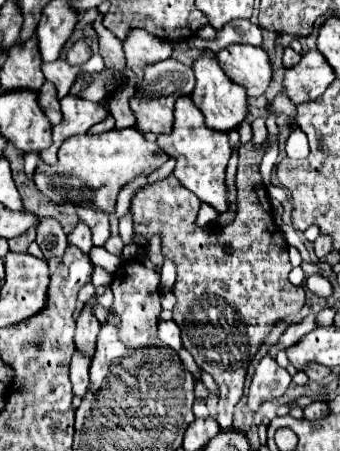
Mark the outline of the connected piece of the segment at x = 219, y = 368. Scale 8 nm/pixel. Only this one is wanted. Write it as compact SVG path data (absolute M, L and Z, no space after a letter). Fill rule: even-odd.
M253 141L241 145L239 149L239 169L237 169L237 217L231 225L219 227L219 235L213 235L211 229L195 227L195 217L199 213L199 198L185 189L173 175L155 185L141 187L131 201L133 211L133 225L135 231L145 235L147 239L159 233L163 237L163 255L169 257L177 265L177 283L175 283L175 297L177 305L173 309L173 321L181 327L183 347L195 357L197 365L207 371L215 383L219 385L219 405L217 405L217 421L223 431L233 429L233 407L239 403L243 395L243 383L249 363L253 361L255 353L263 345L265 337L273 331L279 321L285 321L289 315L297 313L305 305L305 291L303 287L293 287L287 279L291 271L287 243L281 231L277 229L271 213L271 201L267 189L259 175L259 163L263 157L263 149L255 149ZM229 243L229 251L223 245Z

